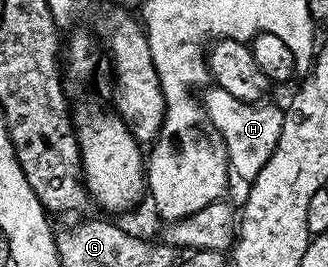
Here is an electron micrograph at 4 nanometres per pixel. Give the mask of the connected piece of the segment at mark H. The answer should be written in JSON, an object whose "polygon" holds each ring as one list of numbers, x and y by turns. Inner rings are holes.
{"polygon":[[217,87,207,88,206,91,200,97,202,107,206,111,206,118,224,139,233,176,243,177,246,183,253,183,256,175,260,175,264,163,272,159,272,151,276,151,282,130,283,110,274,105,266,105,267,103,235,99,228,95,228,91]]}

